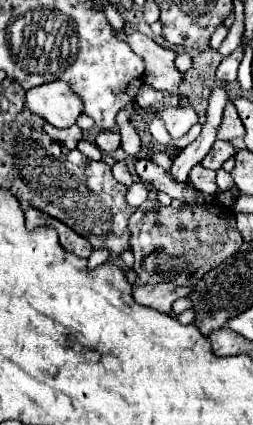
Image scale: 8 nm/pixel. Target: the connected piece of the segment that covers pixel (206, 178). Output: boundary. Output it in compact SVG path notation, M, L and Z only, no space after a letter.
M200 163L192 167L188 179L190 179L190 183L192 183L198 191L202 191L202 193L206 193L206 195L216 195L216 193L220 191L220 189L216 187L216 171L206 169L206 167L202 167Z

